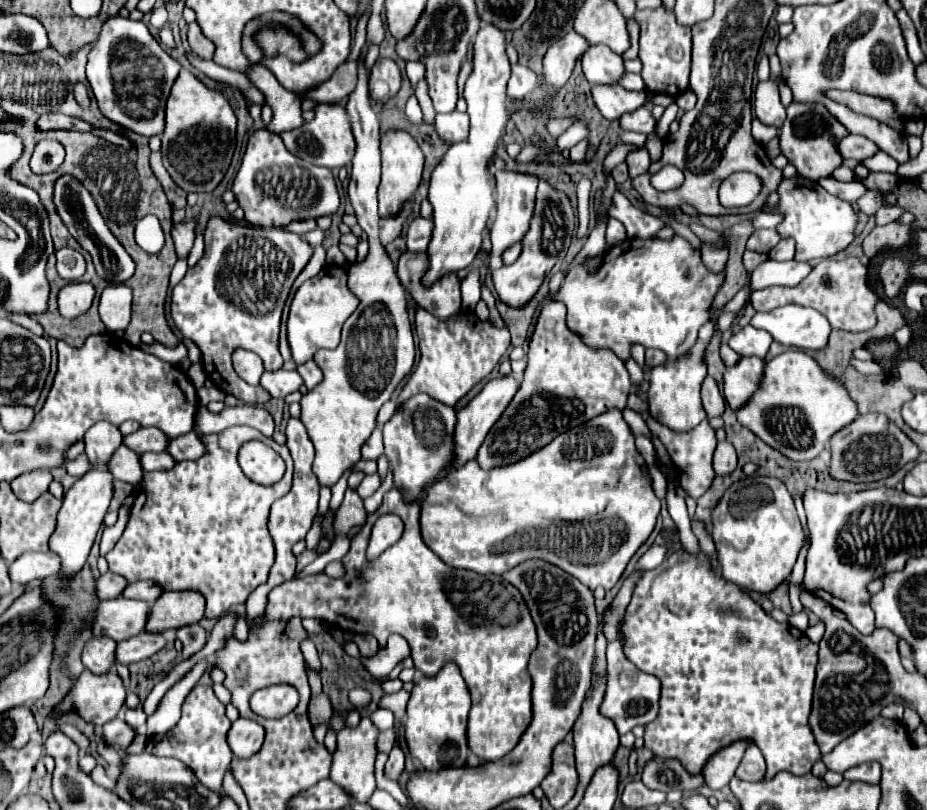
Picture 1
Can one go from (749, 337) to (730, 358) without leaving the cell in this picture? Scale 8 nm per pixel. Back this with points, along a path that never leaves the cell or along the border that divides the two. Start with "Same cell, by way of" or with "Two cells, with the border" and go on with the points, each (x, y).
Two cells, with the border (734, 330), (734, 334), (732, 334), (732, 337), (730, 338), (728, 344), (730, 345), (730, 348), (732, 348), (732, 350), (736, 351), (742, 357)

